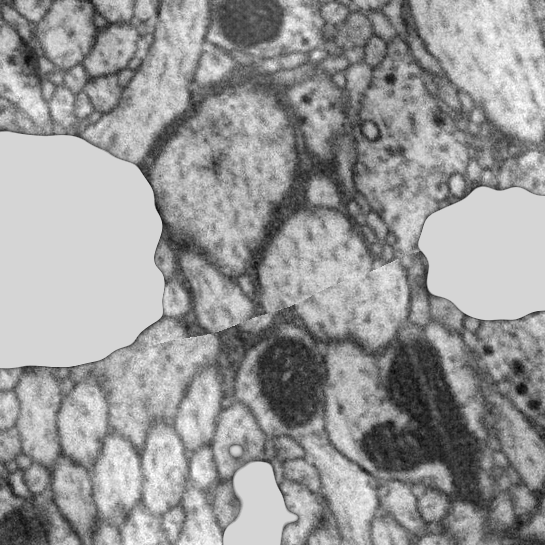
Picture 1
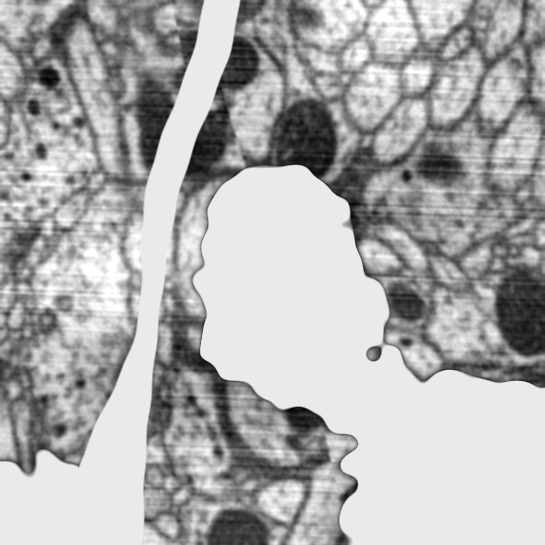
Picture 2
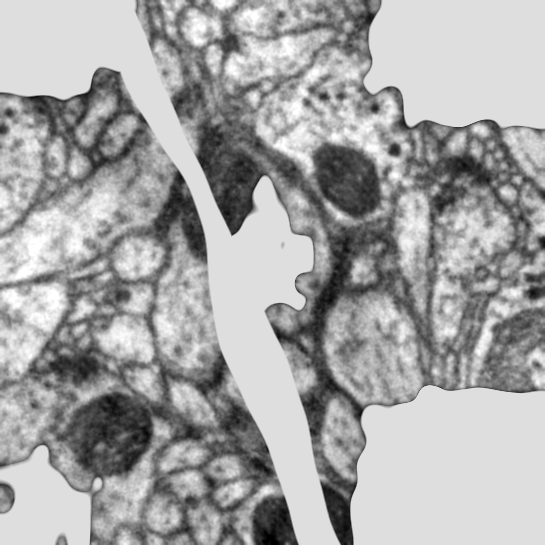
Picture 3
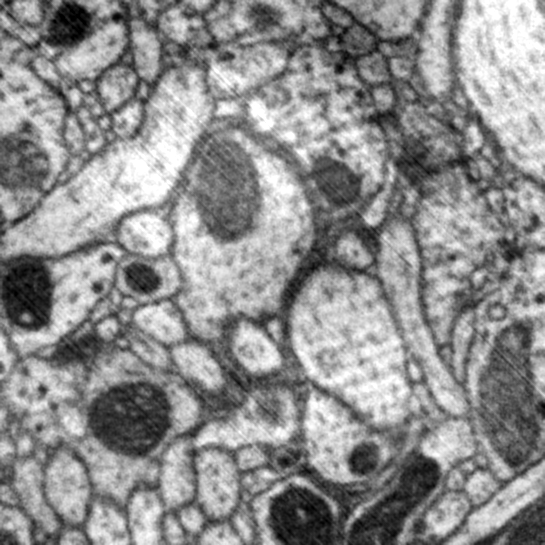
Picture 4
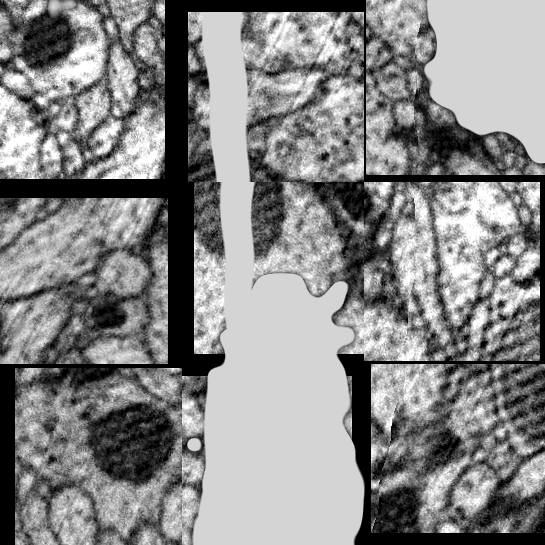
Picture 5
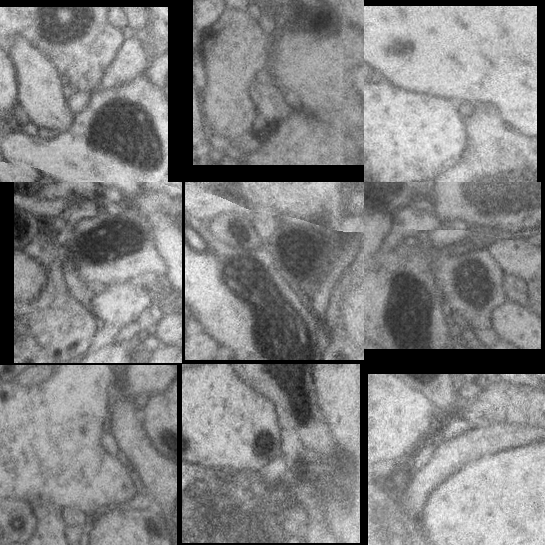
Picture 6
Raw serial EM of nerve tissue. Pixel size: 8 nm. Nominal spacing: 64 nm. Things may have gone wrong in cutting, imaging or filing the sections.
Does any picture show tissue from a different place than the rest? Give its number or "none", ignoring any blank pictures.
6

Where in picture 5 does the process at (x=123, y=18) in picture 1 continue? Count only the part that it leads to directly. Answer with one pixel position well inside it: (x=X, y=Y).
(x=123, y=76)

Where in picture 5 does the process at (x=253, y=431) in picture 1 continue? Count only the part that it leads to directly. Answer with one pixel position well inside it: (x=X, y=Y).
(x=189, y=509)

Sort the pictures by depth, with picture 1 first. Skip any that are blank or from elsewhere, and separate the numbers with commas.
1, 2, 4, 5, 3

